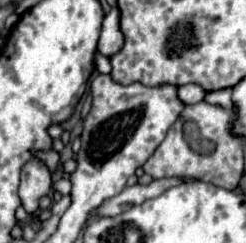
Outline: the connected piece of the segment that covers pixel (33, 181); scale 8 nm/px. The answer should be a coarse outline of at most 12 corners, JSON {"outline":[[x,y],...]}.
{"outline":[[41,159],[21,169],[19,197],[27,213],[51,191],[51,173]]}

